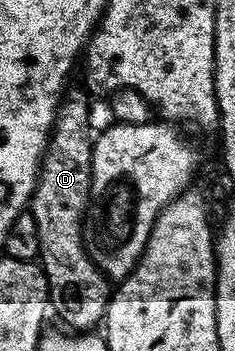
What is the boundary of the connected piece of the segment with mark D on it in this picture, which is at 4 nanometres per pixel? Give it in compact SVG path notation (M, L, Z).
M70 88L60 101L29 206L29 212L37 223L37 261L46 276L52 312L56 312L64 324L62 326L72 332L96 328L95 325L98 322L100 324L106 314L111 294L110 282L96 268L85 244L85 216L90 206L94 138L89 99L83 90Z

